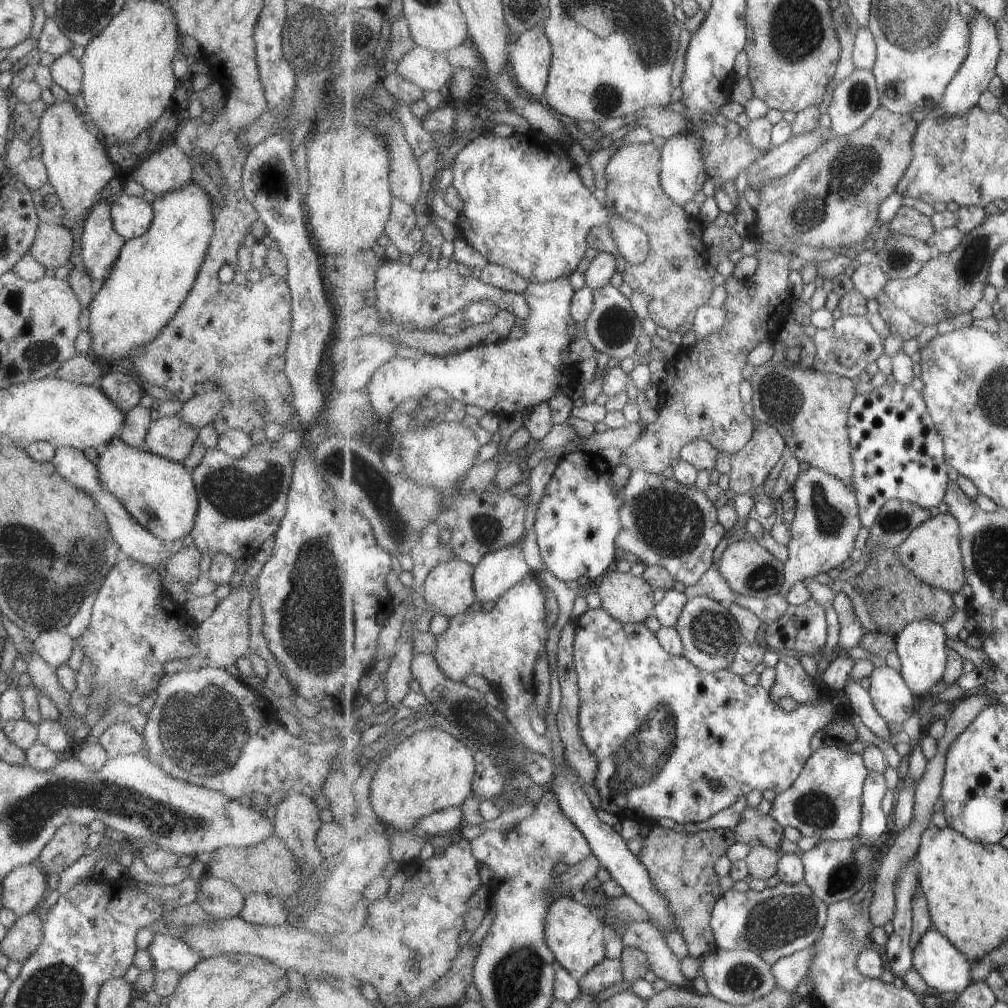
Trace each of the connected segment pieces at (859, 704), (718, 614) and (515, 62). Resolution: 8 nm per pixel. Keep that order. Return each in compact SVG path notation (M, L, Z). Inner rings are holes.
M850 674L843 691L847 692L847 696L849 696L849 710L858 715L859 720L873 735L885 742L889 742L892 735L889 731L889 724L879 714L869 691L863 688L859 681L850 678Z
M709 597L690 598L675 627L683 639L684 657L710 673L731 666L741 643L747 642L727 603Z
M543 23L518 34L518 39L510 46L510 68L523 92L530 97L544 96L549 82L553 58L553 45L547 38Z

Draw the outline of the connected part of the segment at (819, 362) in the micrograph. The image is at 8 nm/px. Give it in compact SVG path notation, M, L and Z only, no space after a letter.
M842 315L831 328L818 330L813 340L817 348L813 368L822 373L837 373L851 380L857 380L859 374L885 352L885 339L873 330L866 316Z

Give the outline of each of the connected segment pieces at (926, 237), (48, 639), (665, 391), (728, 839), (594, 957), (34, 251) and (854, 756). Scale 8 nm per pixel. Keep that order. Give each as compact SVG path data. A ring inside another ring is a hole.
M903 206L897 210L896 215L890 221L889 229L895 234L913 236L913 238L926 243L931 243L936 231L930 216L921 214L919 210L915 210L913 207Z
M43 630L36 637L32 637L32 644L37 654L54 669L61 664L66 664L75 643L62 630Z
M880 106L865 124L849 134L837 136L823 144L819 150L809 154L799 166L795 166L787 176L767 182L757 192L759 206L755 212L751 229L755 231L754 240L761 244L754 257L758 266L751 277L737 279L733 274L726 276L726 299L722 306L727 310L727 321L723 327L711 332L706 338L685 351L683 357L671 360L665 366L666 378L660 382L660 407L655 422L648 425L641 438L622 452L621 463L630 470L641 468L645 472L661 475L667 467L675 468L681 461L683 448L694 440L707 440L721 452L734 455L741 452L753 438L755 425L751 417L743 412L746 403L746 381L741 376L747 366L749 352L759 343L776 339L780 325L791 316L793 296L789 289L790 262L795 258L794 245L815 248L833 248L845 251L853 243L864 244L875 228L881 204L897 192L899 181L913 160L913 138L917 134L917 120L911 114L897 114Z
M658 824L652 825L649 834L642 839L639 860L649 870L655 886L674 907L677 926L684 934L692 958L703 957L717 947L712 914L722 892L715 866L735 842L735 834L729 829L709 829L689 834L685 831L675 832Z
M571 895L560 897L545 916L547 944L553 950L559 965L578 977L591 972L599 962L603 962L609 956L609 941L605 940L606 931L604 919L601 919L584 901L579 901Z
M40 222L28 251L44 269L55 270L68 260L71 246L73 240L67 227Z
M835 738L826 739L807 760L795 784L776 795L769 813L784 827L796 828L802 836L818 841L853 840L862 829L864 788L869 774L859 752L850 753Z

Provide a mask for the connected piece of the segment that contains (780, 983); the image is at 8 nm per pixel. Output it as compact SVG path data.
M811 945L805 950L779 959L773 965L777 987L783 988L783 990L795 990L803 982L803 978L807 976L809 966L815 960L813 956L815 956L815 952L813 952L813 945Z

